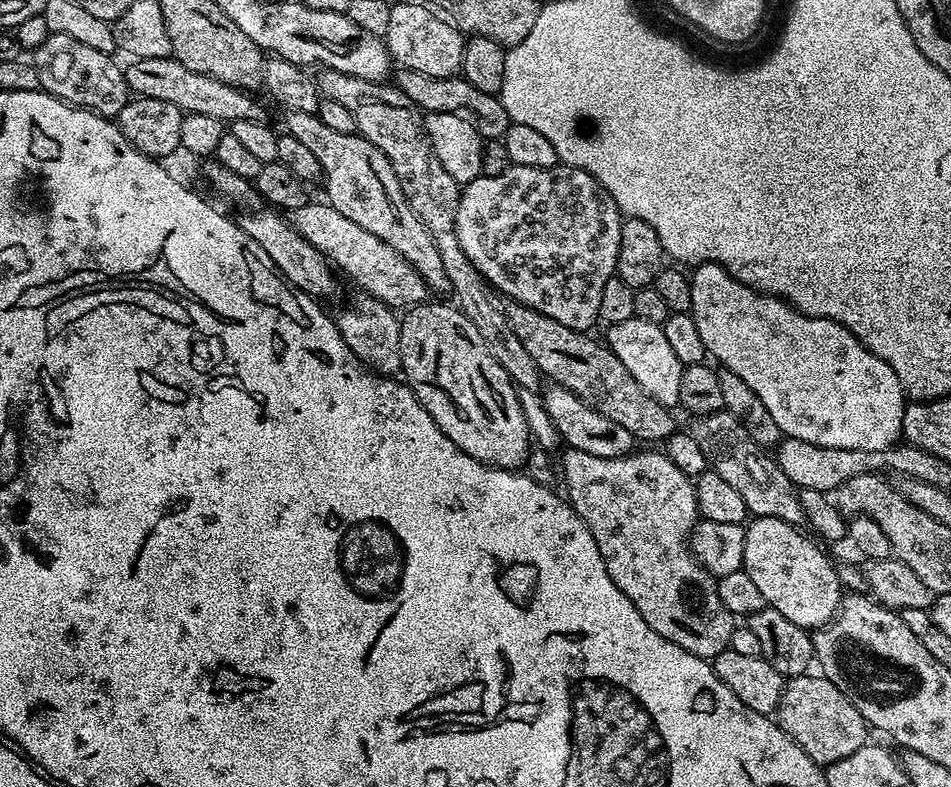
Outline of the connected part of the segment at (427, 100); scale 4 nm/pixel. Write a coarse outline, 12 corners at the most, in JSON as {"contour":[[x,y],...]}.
{"contour":[[397,67],[394,86],[421,112],[454,114],[485,141],[510,123],[497,94],[463,75]]}

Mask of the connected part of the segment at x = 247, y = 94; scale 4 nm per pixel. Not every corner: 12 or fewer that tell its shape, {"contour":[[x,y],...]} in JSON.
{"contour":[[172,56],[133,59],[129,93],[174,102],[228,126],[269,123],[251,91],[186,70]]}

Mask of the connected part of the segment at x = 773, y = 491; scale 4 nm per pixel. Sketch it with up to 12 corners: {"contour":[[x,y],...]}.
{"contour":[[734,414],[697,416],[709,469],[753,517],[805,523],[796,485]]}

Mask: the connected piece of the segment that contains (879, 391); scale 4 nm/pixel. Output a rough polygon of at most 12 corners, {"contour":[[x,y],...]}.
{"contour":[[691,269],[708,356],[785,437],[901,439],[898,374],[846,326]]}

